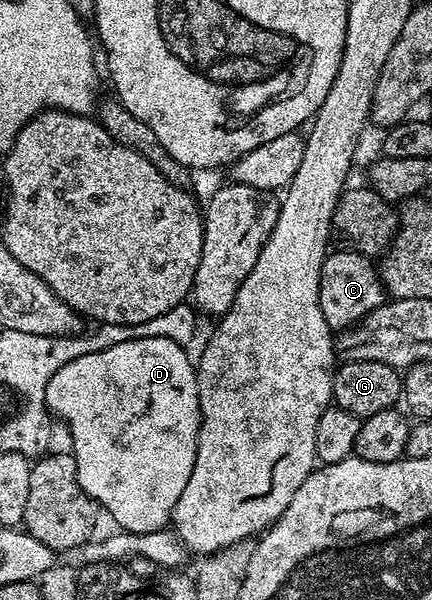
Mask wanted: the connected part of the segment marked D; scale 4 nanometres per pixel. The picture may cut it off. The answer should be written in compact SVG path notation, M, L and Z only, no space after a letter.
M169 338L133 339L132 342L120 343L108 350L97 351L96 354L83 355L73 362L61 367L47 387L46 408L62 424L67 425L72 433L72 454L77 467L77 479L84 491L94 499L96 506L103 509L116 521L118 528L124 533L152 533L158 529L168 528L172 520L177 499L181 499L181 491L185 491L185 483L189 483L189 475L193 475L193 463L197 459L199 446L199 425L203 421L199 406L199 378L196 366L187 358L188 350Z

